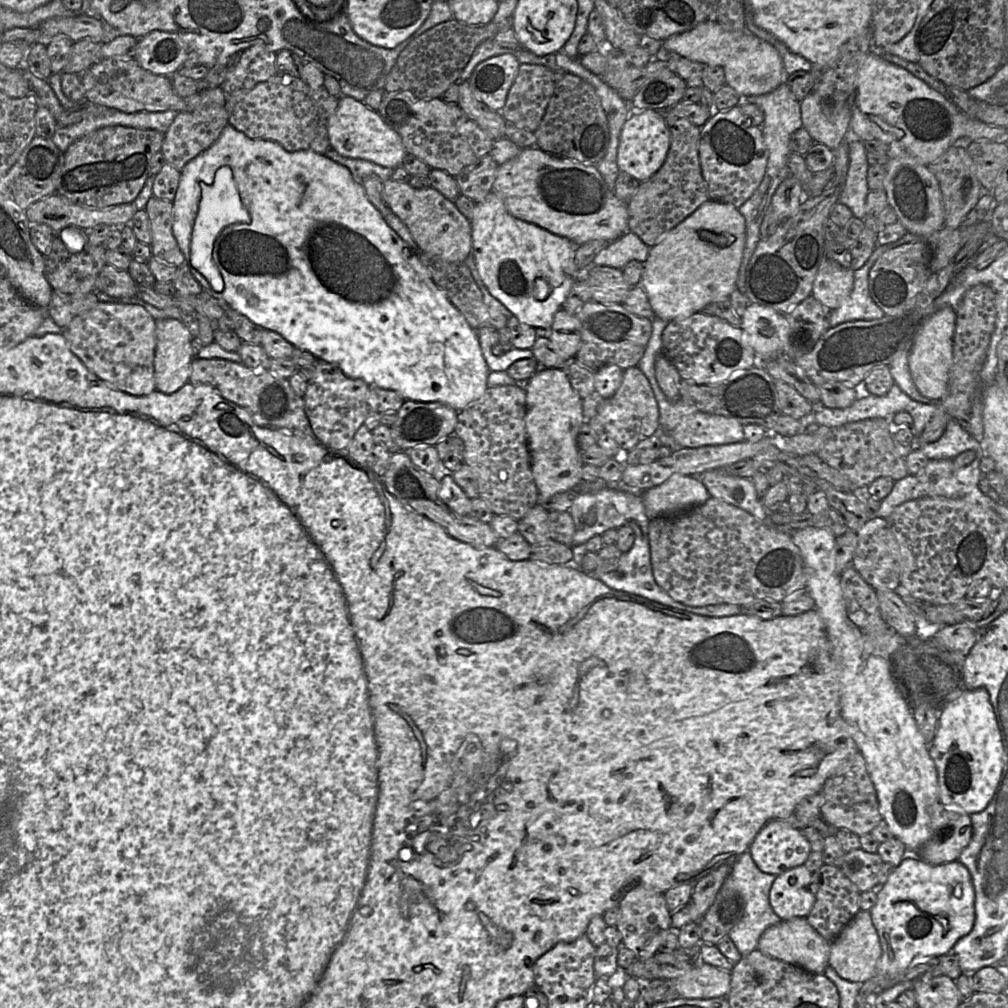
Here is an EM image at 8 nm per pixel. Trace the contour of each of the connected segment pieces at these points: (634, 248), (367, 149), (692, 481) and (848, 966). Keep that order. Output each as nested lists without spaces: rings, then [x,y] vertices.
[[[629,230],[603,248],[593,258],[593,265],[623,269],[631,260],[644,263],[648,257],[649,250],[650,247]]]
[[[340,95],[337,108],[328,120],[327,131],[331,149],[343,157],[395,169],[401,167],[407,154],[399,135],[384,122],[379,113],[349,96]]]
[[[674,474],[662,484],[639,493],[642,493],[642,501],[650,520],[679,515],[711,497],[697,477],[680,474]]]
[[[860,910],[831,942],[829,966],[845,980],[865,982],[875,974],[876,964],[881,956],[881,945],[870,911]]]

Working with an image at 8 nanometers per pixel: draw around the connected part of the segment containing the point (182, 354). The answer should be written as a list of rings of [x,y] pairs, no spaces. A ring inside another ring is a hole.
[[[156,320],[155,391],[174,394],[188,383],[193,361],[192,339],[181,321]]]

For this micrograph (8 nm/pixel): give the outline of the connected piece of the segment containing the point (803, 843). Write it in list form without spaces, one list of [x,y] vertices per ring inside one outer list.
[[[772,820],[755,836],[748,852],[762,872],[779,876],[804,865],[811,847],[800,829],[790,821]]]

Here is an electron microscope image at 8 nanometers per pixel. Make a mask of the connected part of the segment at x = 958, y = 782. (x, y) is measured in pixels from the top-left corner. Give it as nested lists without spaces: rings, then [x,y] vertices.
[[[964,684],[956,685],[949,696],[939,712],[938,729],[929,745],[929,754],[937,770],[940,803],[948,811],[971,815],[985,810],[995,794],[1003,770],[1003,743],[985,688],[967,690]]]

